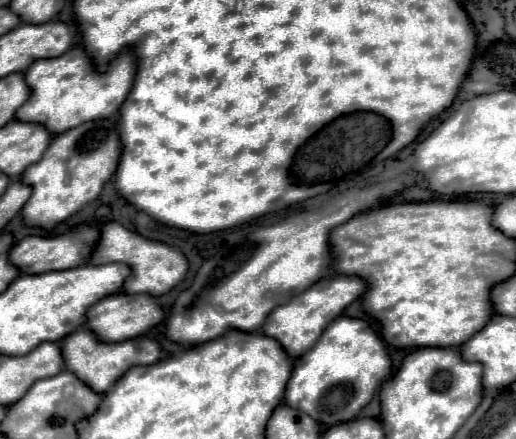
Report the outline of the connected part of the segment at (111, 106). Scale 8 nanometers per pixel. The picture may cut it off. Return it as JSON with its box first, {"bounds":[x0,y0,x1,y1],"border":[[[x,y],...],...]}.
{"bounds":[16,46,136,134],"border":[[[72,46],[58,58],[36,60],[26,70],[26,84],[30,84],[30,100],[16,112],[16,120],[46,124],[50,134],[62,134],[78,124],[108,118],[118,112],[126,100],[136,72],[136,60],[130,52],[120,54],[106,72],[96,72],[88,54],[80,46]]]}

